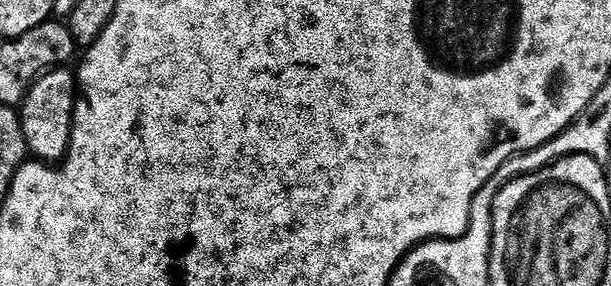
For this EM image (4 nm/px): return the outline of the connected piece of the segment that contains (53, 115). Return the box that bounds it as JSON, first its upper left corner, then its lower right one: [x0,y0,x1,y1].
[18,65,78,161]

